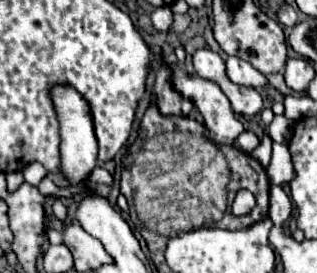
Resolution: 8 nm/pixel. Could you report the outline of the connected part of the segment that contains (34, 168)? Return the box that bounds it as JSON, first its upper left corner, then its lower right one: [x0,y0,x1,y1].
[21,161,47,185]

